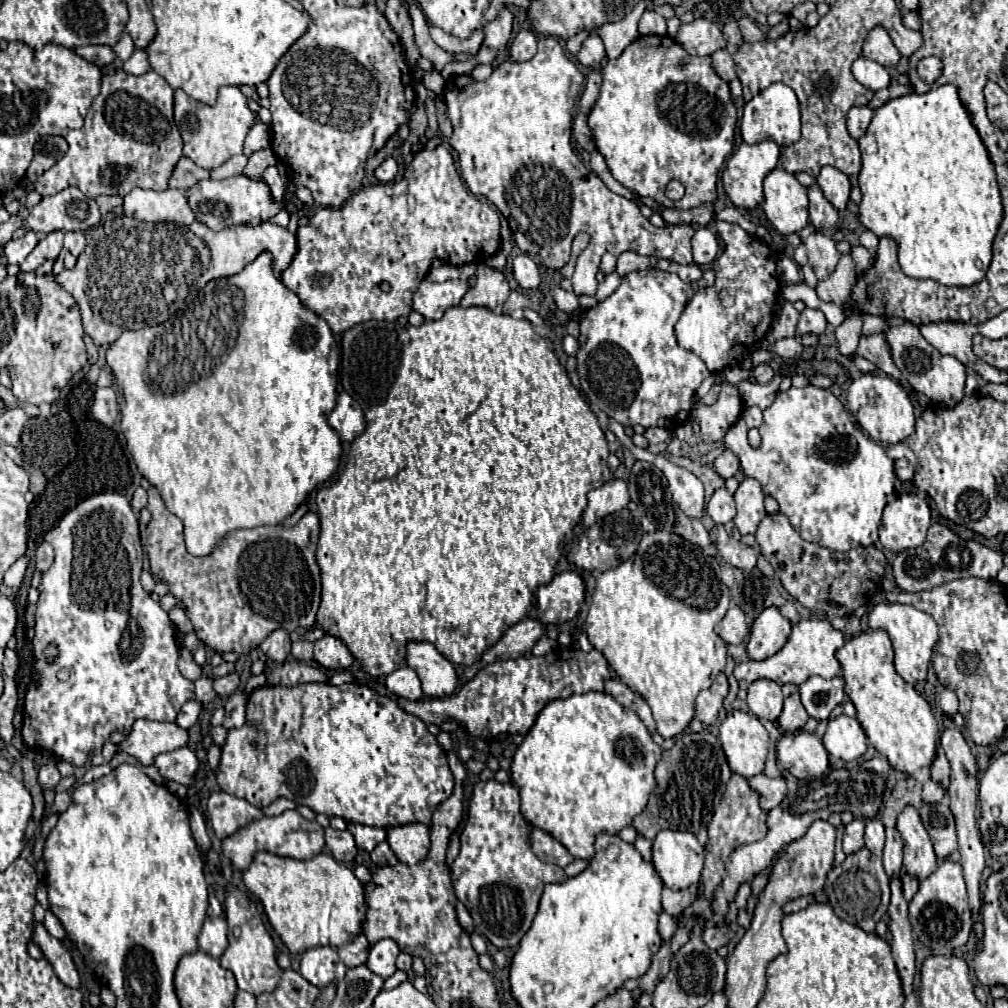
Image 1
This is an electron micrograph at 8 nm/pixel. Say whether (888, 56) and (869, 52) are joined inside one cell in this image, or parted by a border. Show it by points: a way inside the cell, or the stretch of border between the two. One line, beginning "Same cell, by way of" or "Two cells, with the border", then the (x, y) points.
Same cell, by way of (877, 46)

